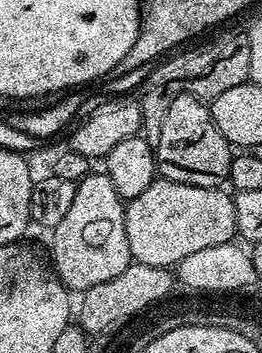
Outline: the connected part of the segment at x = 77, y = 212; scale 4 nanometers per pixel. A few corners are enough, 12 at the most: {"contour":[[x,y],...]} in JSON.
{"contour":[[106,172],[80,179],[50,231],[50,265],[71,292],[133,261],[125,202]]}

